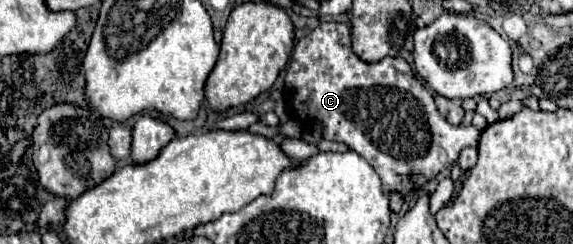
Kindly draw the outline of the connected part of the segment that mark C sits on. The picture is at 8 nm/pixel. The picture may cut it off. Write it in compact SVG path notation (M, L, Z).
M321 22L311 34L297 42L285 74L285 102L293 120L295 104L307 104L309 116L305 116L303 126L319 122L323 126L323 138L343 142L345 146L355 150L381 176L385 192L399 190L403 196L411 196L415 192L413 182L409 182L409 174L417 174L421 182L429 182L443 168L457 162L463 148L475 148L481 134L475 126L453 126L445 122L445 118L441 118L435 108L433 94L419 82L409 62L401 56L387 56L373 64L363 62L351 50L351 28L339 22Z

